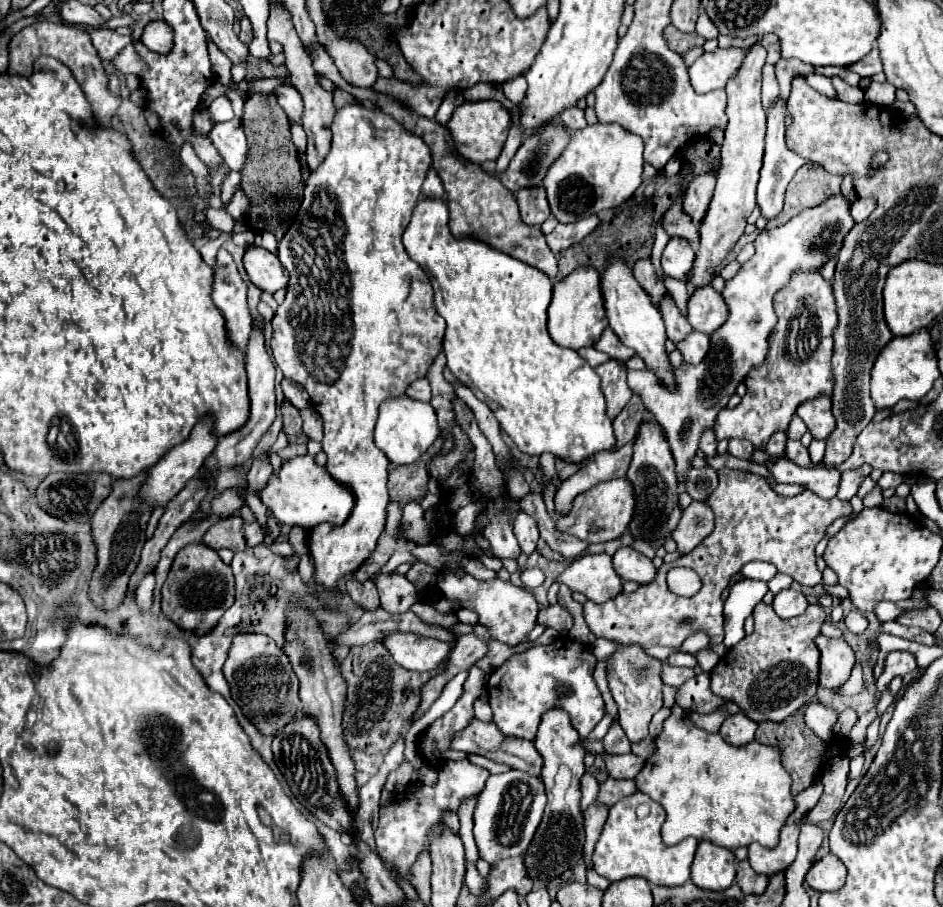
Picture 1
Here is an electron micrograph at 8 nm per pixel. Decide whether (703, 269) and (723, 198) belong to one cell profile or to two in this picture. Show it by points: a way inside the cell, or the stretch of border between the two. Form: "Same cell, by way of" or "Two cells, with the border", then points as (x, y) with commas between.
Same cell, by way of (712, 233)

